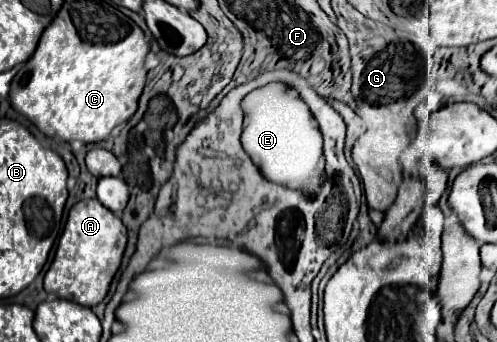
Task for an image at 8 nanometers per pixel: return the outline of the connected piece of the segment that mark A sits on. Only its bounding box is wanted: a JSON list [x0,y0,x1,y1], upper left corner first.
[44,199,128,307]

